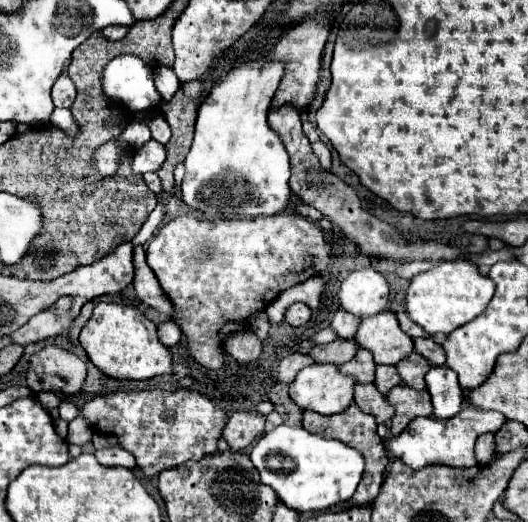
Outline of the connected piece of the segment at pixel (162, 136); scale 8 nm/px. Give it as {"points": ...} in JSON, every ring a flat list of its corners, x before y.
{"points":[[152,116,150,122,146,122,146,124,150,126,154,140,158,140,158,142,162,142,162,144,166,144,166,142,170,140,170,126,168,126,166,120,162,120,162,118,158,118,158,116]]}

